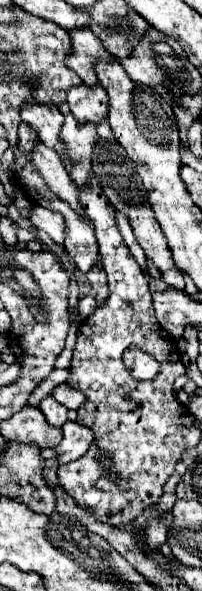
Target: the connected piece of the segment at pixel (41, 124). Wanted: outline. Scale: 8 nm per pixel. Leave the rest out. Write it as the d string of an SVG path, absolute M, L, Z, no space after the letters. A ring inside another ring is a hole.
M24 102L22 110L20 110L22 122L28 122L32 128L36 128L38 138L46 144L56 148L56 152L60 154L62 162L66 164L66 168L70 168L70 160L64 154L64 146L60 144L58 132L60 126L64 122L64 116L60 114L60 110L52 104L40 104L40 102Z

